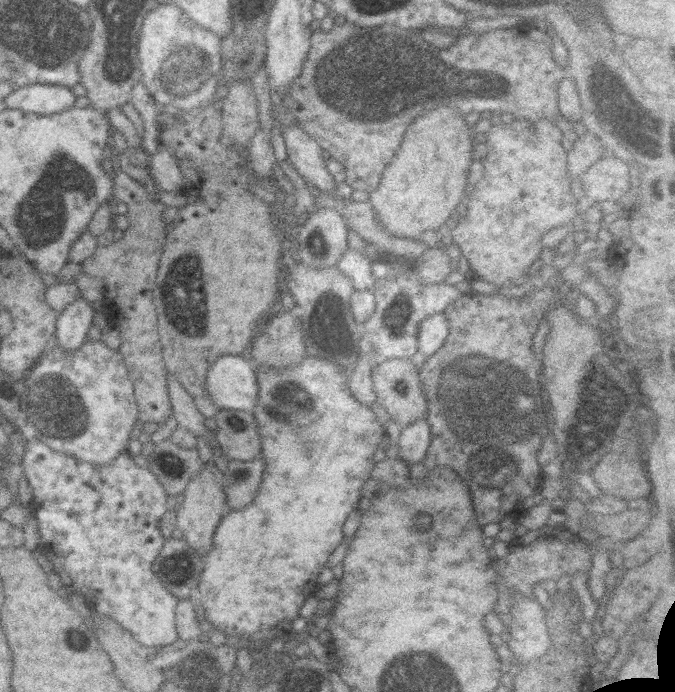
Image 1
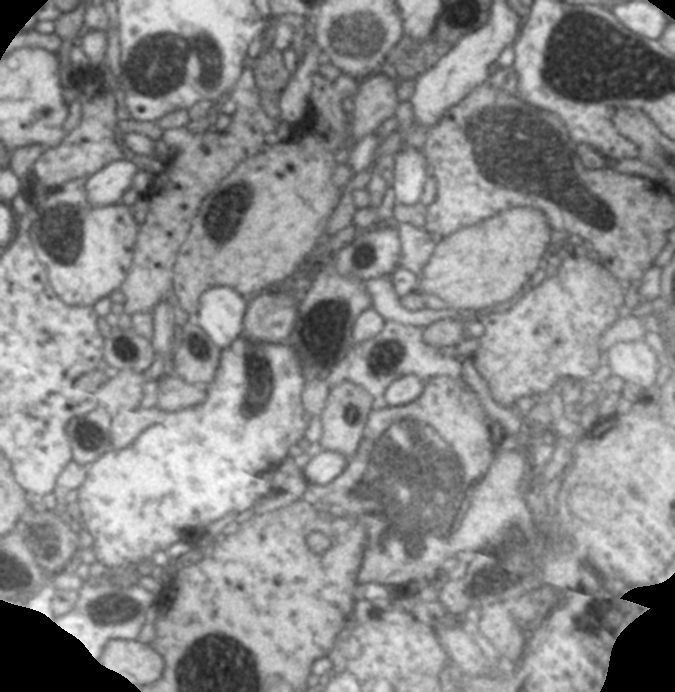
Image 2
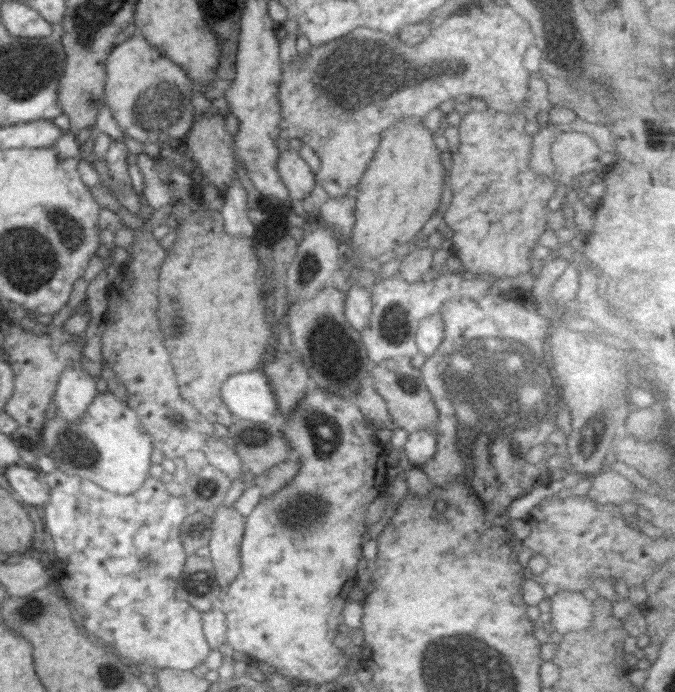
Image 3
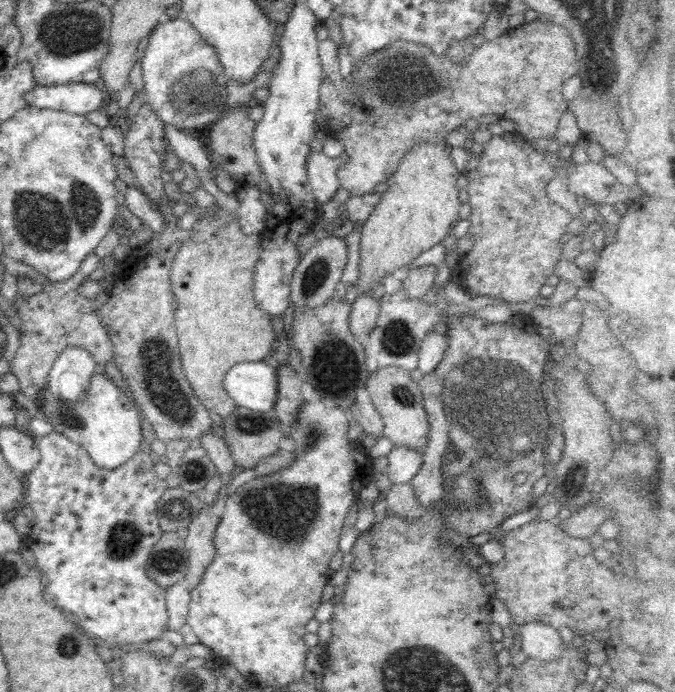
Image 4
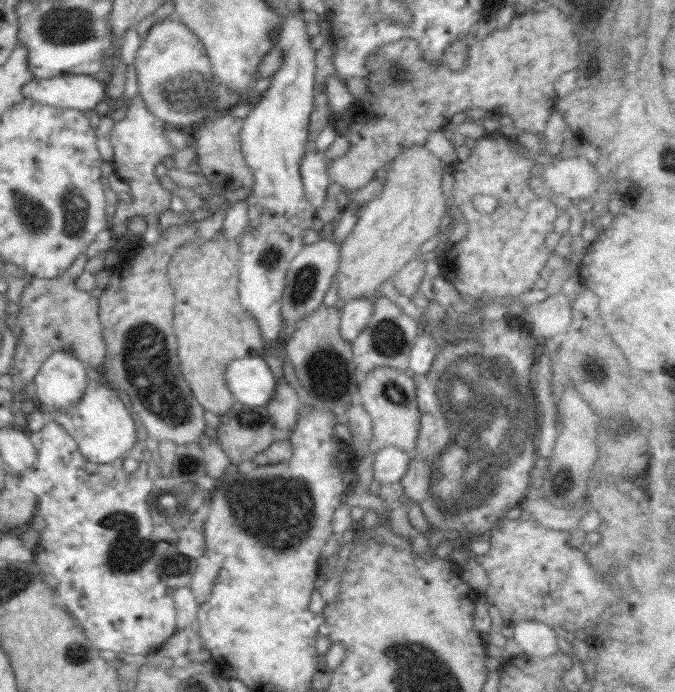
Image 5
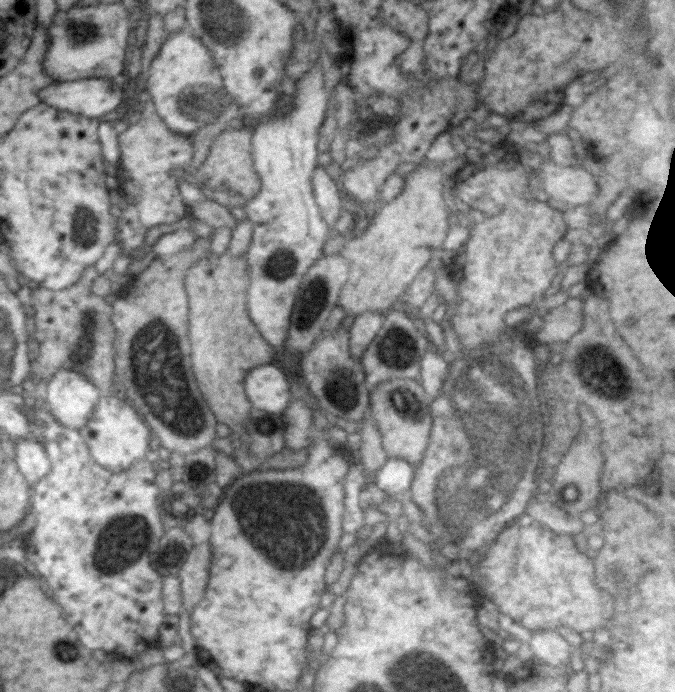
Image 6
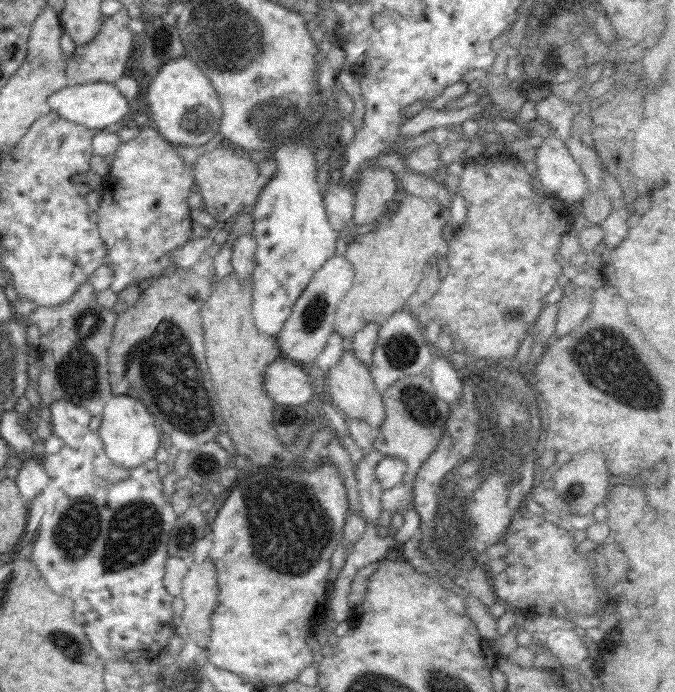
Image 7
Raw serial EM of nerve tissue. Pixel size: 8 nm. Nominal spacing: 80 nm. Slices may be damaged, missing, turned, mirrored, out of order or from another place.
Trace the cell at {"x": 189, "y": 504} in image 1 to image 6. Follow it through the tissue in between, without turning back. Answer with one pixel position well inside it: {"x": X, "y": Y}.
{"x": 194, "y": 577}

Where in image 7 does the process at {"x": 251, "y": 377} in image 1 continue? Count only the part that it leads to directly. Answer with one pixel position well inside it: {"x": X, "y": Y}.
{"x": 285, "y": 380}

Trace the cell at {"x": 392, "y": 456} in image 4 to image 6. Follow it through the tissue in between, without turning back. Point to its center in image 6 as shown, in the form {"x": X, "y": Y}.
{"x": 395, "y": 477}

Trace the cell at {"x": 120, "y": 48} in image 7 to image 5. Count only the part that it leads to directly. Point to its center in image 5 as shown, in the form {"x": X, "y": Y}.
{"x": 70, "y": 37}

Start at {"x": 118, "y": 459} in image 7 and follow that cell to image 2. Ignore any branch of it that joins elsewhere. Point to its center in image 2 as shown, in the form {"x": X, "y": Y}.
{"x": 87, "y": 252}

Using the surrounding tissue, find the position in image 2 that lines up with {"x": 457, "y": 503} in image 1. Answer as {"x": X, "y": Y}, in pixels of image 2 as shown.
{"x": 357, "y": 548}

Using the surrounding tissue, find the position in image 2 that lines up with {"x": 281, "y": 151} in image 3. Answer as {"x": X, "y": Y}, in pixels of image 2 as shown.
{"x": 416, "y": 159}

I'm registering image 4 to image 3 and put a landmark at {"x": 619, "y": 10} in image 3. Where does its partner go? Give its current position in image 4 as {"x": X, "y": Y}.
{"x": 659, "y": 48}

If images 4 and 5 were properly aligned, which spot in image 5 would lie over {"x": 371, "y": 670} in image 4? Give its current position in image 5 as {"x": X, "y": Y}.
{"x": 381, "y": 676}

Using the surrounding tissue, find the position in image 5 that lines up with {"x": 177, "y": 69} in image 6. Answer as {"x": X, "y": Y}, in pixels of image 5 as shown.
{"x": 167, "y": 63}

